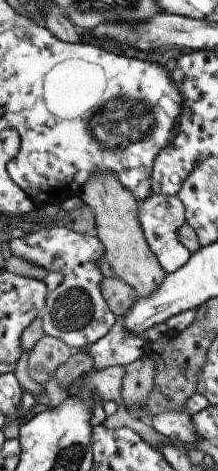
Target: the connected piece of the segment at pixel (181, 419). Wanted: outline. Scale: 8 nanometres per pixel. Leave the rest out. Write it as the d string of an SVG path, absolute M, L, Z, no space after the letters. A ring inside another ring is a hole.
M162 412L152 418L152 425L156 431L170 439L192 443L200 437L194 431L191 414L184 412Z

